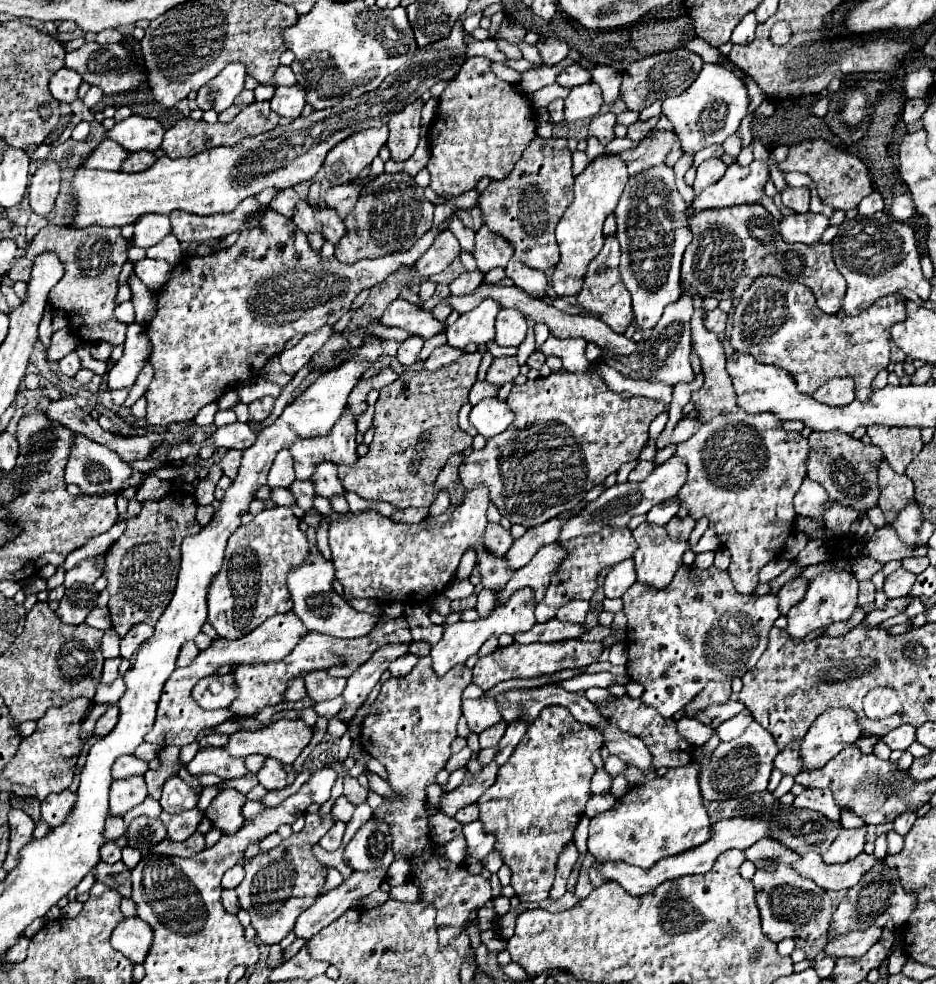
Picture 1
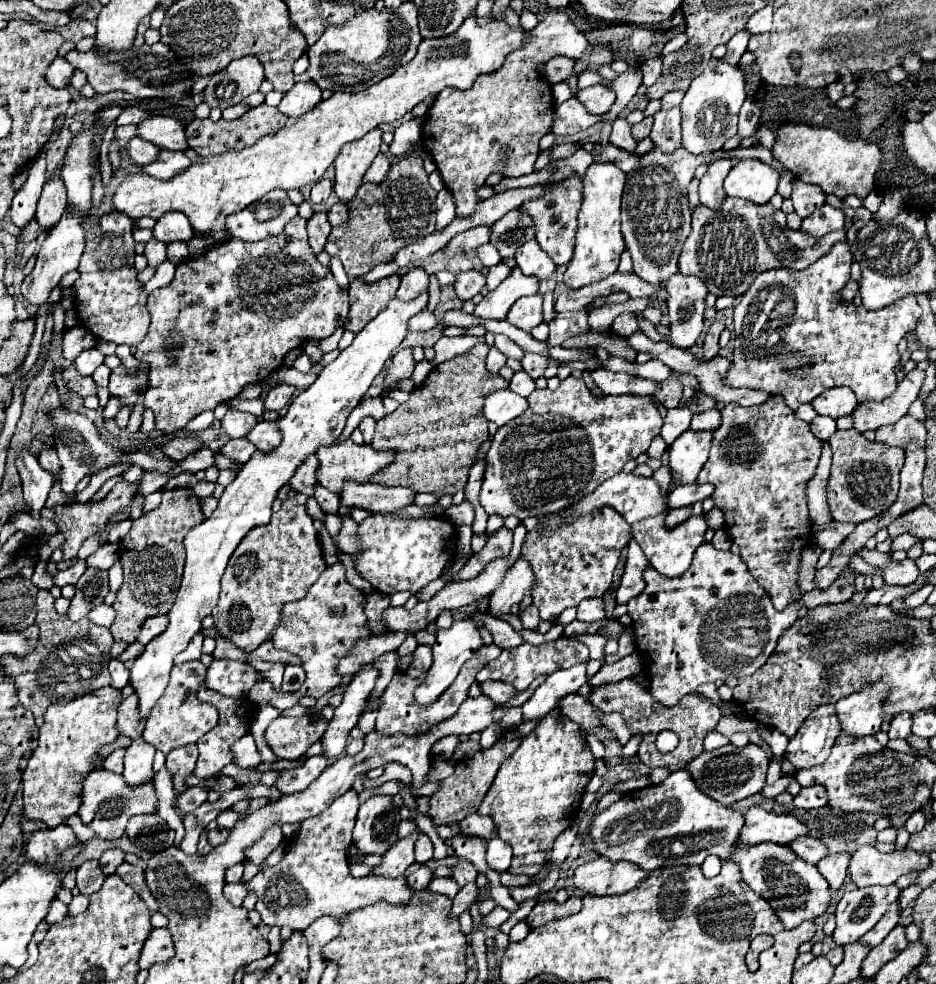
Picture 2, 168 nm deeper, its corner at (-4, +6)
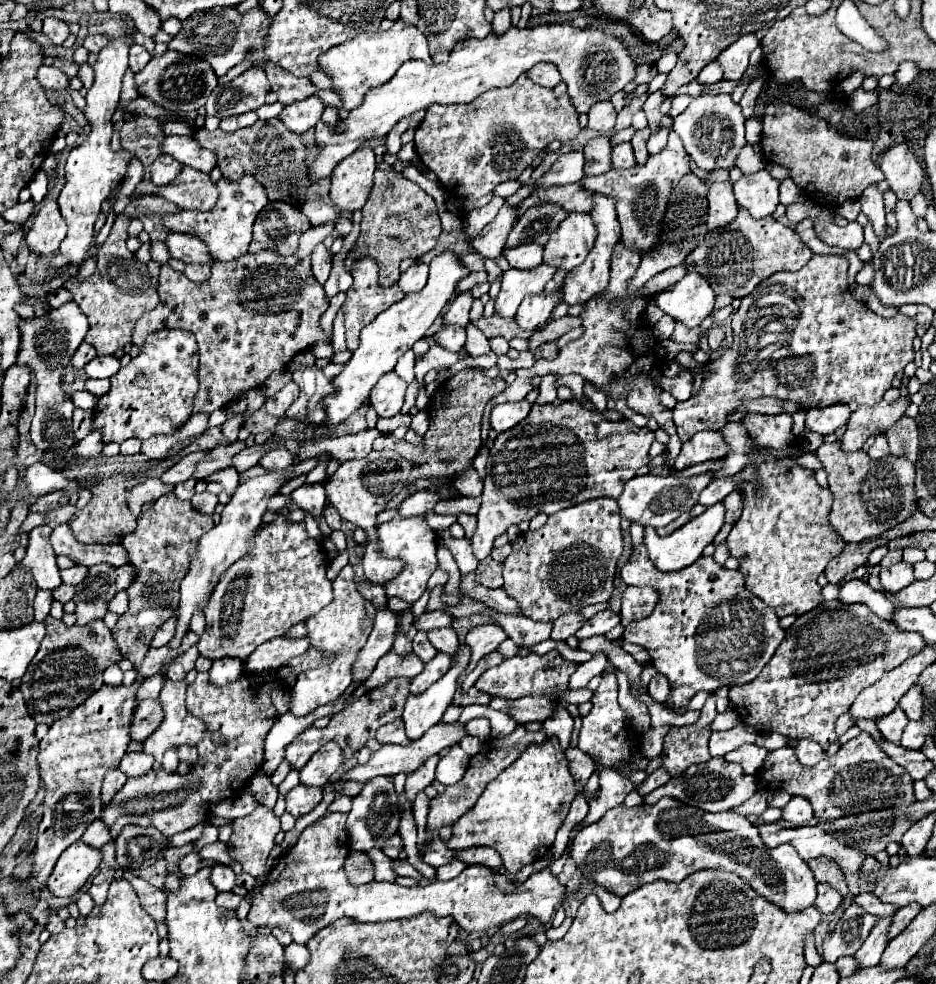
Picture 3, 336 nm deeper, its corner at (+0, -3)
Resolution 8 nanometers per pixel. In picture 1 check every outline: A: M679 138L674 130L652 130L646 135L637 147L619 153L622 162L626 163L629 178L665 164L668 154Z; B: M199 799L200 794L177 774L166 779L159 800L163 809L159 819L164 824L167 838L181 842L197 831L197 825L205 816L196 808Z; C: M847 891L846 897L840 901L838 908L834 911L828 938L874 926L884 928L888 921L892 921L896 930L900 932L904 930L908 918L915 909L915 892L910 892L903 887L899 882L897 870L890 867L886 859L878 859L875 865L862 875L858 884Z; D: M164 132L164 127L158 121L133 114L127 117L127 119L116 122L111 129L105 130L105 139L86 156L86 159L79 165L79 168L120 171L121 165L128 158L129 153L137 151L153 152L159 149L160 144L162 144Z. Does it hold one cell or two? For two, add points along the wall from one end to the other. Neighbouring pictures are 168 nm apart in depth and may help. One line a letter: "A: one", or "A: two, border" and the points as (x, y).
A: one
B: two, border (195, 808), (189, 808), (179, 813), (170, 813), (163, 810)
C: one
D: two, border (105, 138), (114, 140), (129, 152)

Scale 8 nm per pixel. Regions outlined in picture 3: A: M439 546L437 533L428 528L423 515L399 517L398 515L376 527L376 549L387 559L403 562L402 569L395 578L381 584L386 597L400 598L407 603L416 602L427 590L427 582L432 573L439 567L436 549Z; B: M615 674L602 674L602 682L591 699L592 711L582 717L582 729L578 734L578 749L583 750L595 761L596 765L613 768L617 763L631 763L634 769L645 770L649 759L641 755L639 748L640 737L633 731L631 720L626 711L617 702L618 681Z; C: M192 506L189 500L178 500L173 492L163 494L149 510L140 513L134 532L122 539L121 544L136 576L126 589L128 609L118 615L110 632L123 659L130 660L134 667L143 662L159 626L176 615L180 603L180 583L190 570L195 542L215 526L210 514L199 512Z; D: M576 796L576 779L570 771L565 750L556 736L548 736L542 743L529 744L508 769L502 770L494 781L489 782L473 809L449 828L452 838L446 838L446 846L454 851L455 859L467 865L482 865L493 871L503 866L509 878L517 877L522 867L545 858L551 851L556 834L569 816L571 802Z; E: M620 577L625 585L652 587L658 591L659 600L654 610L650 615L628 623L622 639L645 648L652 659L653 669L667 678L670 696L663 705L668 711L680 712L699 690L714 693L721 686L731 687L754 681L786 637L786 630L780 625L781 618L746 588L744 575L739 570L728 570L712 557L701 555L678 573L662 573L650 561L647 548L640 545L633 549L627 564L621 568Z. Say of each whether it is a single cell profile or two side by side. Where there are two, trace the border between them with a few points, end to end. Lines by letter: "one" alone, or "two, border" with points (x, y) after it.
A: one
B: one
C: one
D: two, border (454, 851), (470, 845), (489, 845), (497, 851), (503, 865)
E: one

